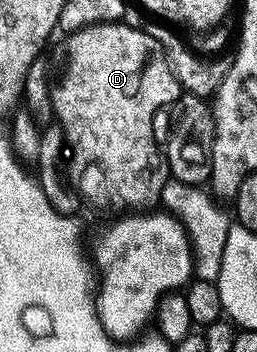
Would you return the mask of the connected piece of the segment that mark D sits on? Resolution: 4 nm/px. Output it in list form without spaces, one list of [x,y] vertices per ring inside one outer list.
[[[127,24],[90,25],[70,34],[66,38],[67,62],[63,74],[51,86],[54,120],[63,130],[63,140],[69,150],[71,184],[86,204],[88,201],[95,209],[112,209],[119,214],[160,204],[168,178],[155,177],[165,165],[160,142],[159,145],[155,142],[155,116],[166,105],[174,106],[181,96],[177,79],[157,39],[147,36],[142,28],[134,29]]]

